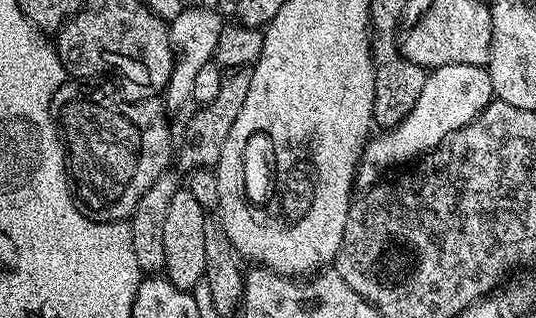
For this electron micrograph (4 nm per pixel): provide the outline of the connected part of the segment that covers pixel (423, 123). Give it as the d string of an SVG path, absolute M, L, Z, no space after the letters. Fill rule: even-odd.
M444 65L433 68L427 74L424 89L420 89L416 105L412 105L412 113L408 113L408 117L404 117L400 125L385 128L367 142L362 150L362 162L358 165L358 173L354 177L355 188L373 187L385 176L382 174L385 173L386 167L401 168L425 155L433 147L439 147L449 135L464 129L464 125L472 122L493 98L495 93L490 72L486 67Z

